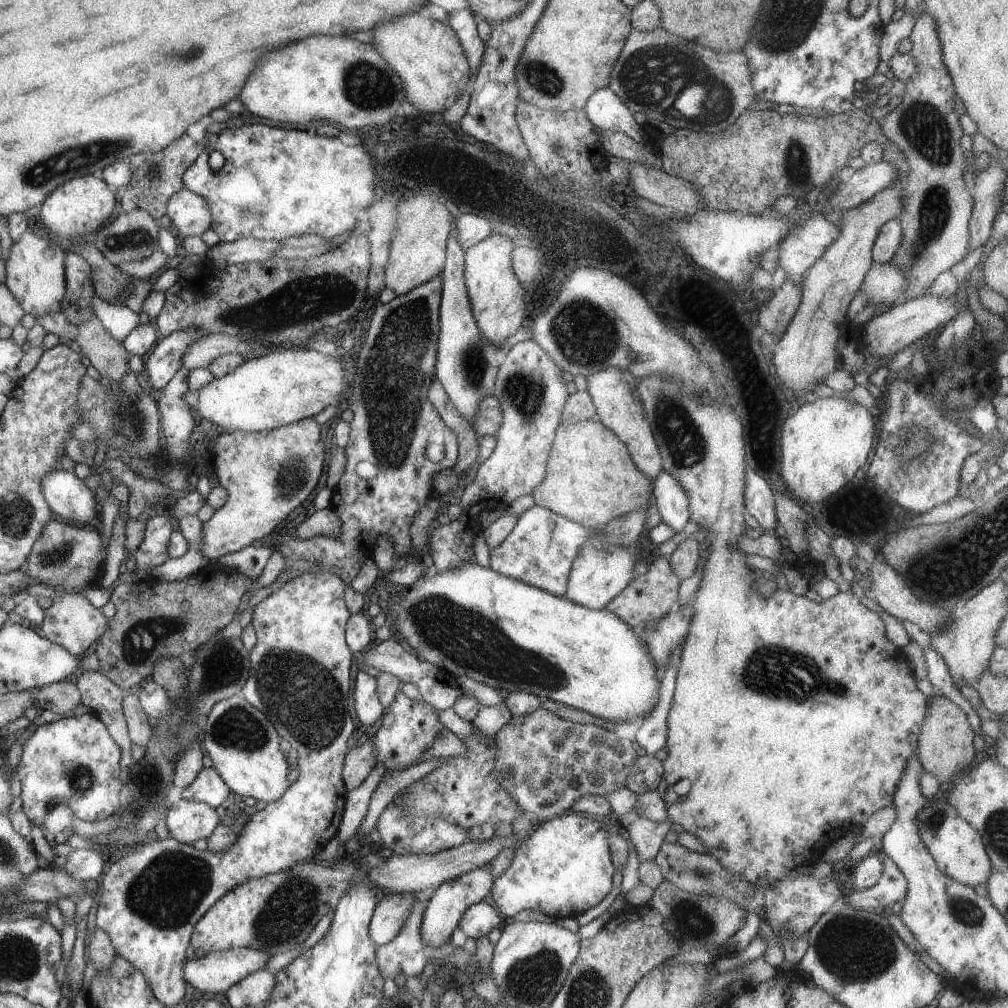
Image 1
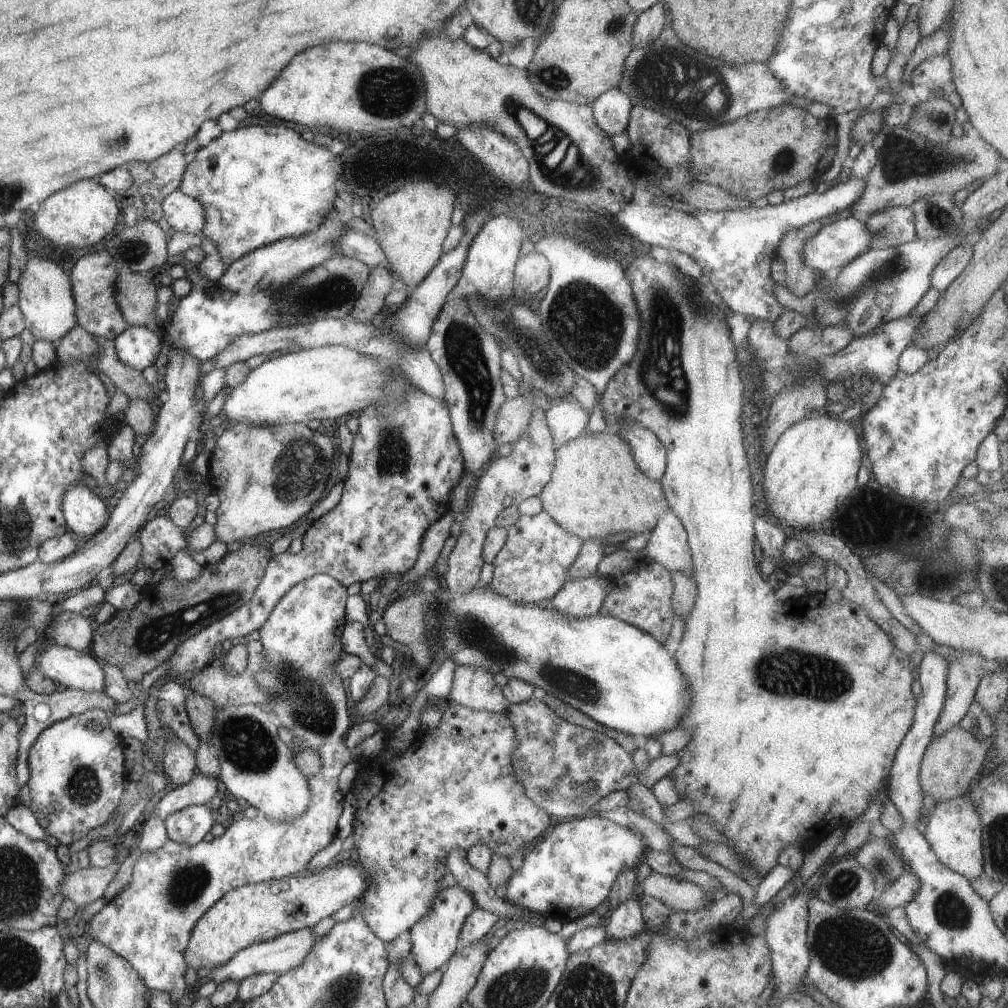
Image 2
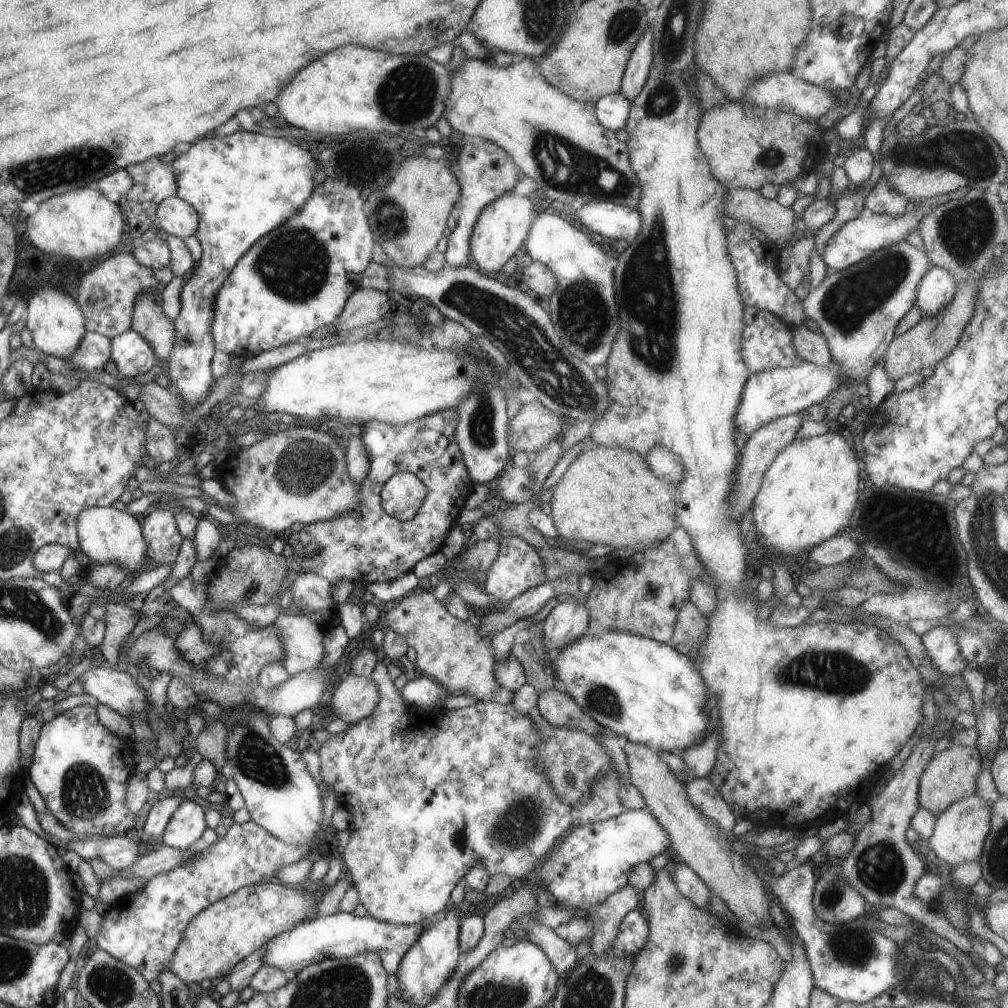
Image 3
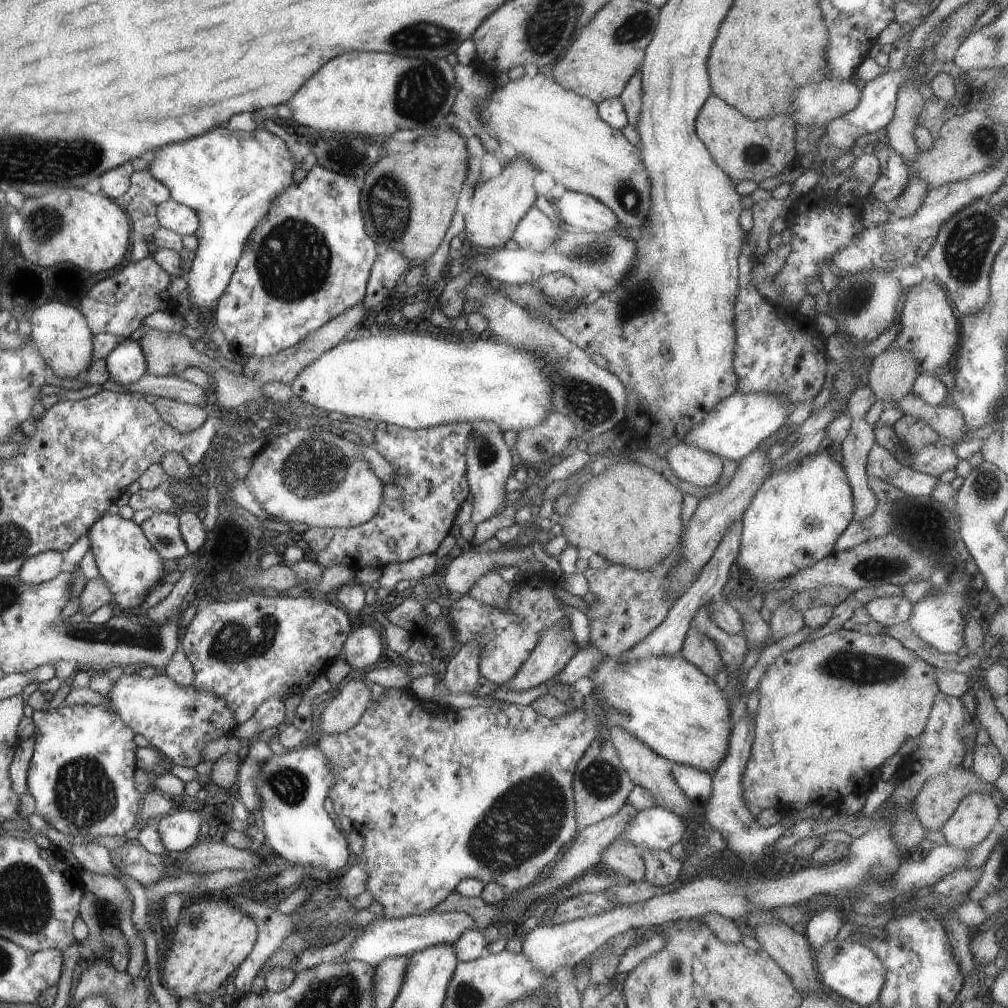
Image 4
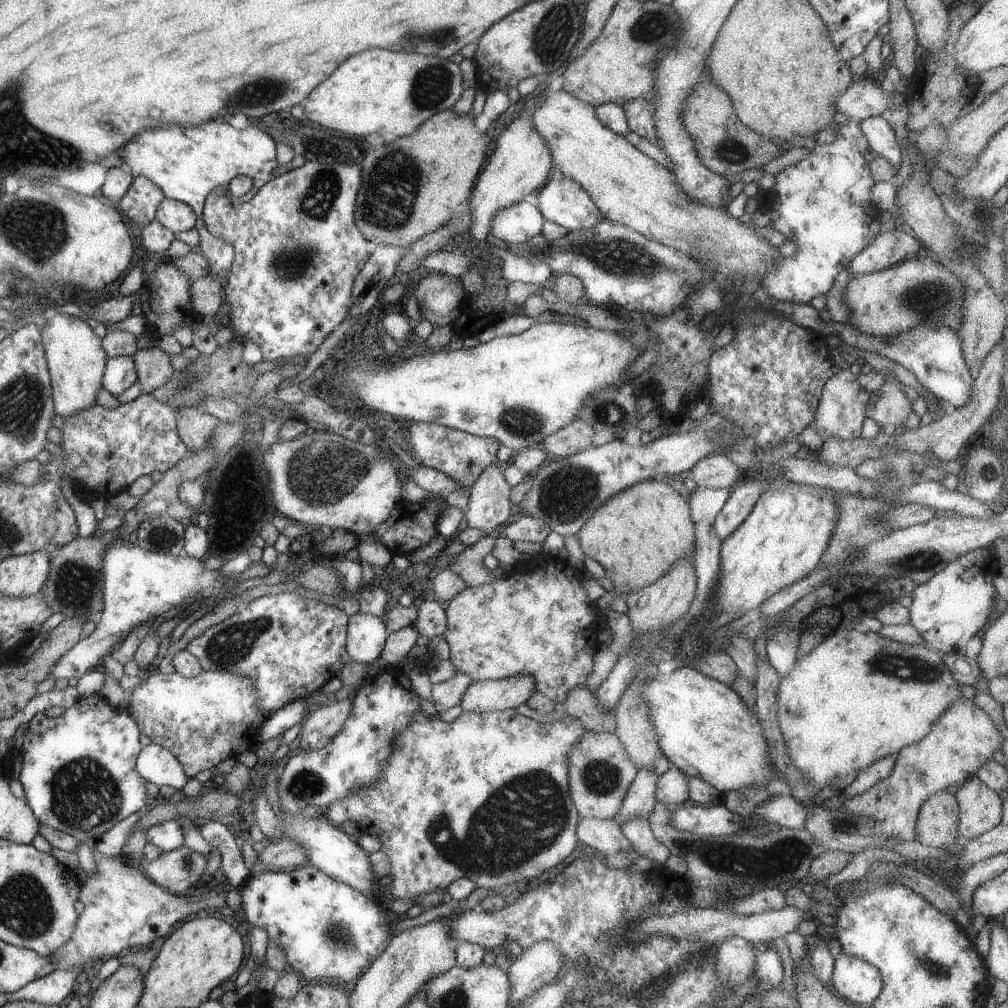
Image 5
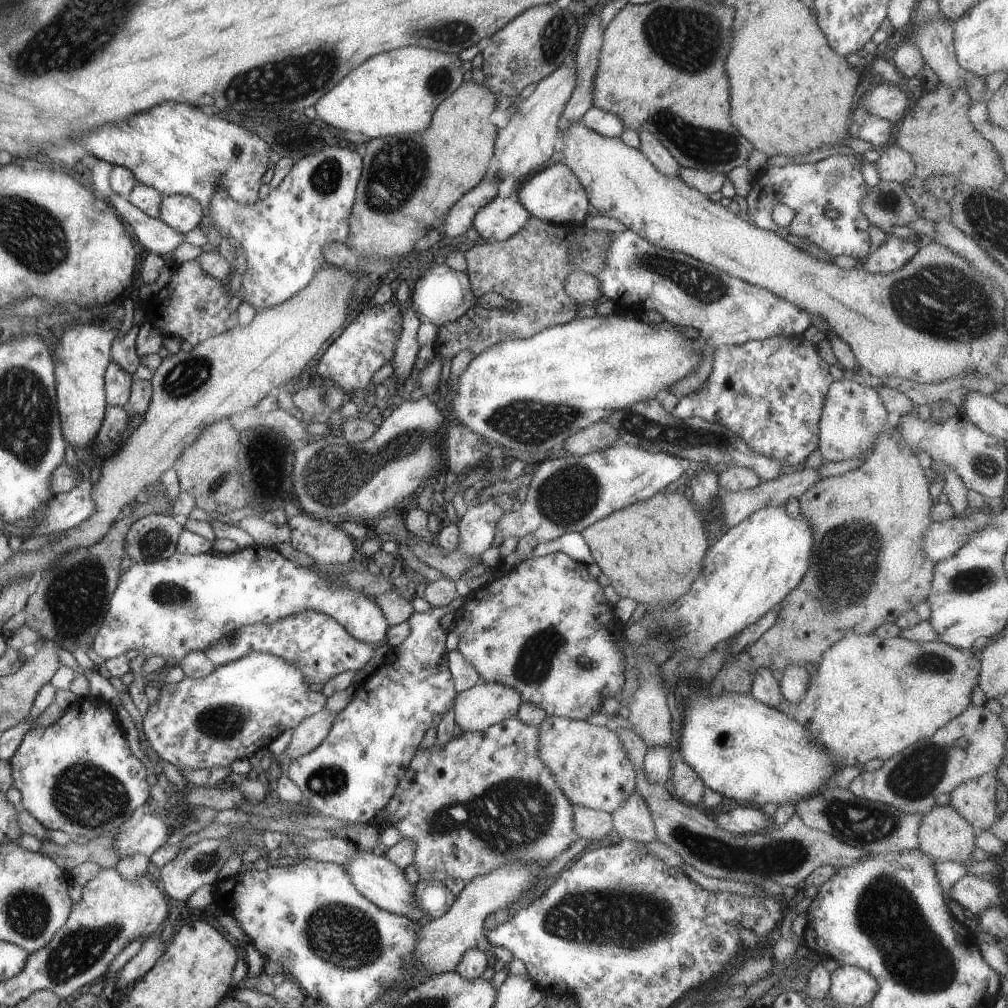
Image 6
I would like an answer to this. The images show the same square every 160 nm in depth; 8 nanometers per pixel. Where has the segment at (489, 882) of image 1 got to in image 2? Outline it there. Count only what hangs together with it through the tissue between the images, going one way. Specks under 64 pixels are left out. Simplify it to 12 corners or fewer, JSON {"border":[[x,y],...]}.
{"border":[[460,885],[442,889],[408,931],[422,976],[444,968],[460,949],[474,910]]}

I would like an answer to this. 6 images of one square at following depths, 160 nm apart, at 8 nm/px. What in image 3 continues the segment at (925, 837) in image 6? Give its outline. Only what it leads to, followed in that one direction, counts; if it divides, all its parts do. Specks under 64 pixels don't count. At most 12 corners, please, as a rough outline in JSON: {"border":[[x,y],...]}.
{"border":[[973,747],[934,755],[918,802],[938,816],[976,792],[982,768]]}

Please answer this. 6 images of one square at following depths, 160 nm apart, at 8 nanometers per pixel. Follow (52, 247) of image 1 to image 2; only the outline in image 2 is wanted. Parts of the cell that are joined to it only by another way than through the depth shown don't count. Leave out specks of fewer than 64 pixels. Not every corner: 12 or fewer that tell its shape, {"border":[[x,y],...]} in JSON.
{"border":[[32,258],[17,305],[36,341],[57,345],[77,325],[71,278]]}

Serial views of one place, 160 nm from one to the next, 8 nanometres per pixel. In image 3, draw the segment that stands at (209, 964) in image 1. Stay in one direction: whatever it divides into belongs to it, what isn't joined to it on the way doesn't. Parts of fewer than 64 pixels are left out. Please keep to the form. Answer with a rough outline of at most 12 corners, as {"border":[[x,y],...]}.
{"border":[[353,913],[316,917],[266,944],[289,975],[371,952],[395,974],[424,932]]}

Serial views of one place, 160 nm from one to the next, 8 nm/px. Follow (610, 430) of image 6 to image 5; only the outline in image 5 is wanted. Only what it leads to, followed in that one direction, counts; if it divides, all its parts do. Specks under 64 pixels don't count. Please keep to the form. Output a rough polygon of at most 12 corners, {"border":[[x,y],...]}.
{"border":[[576,418],[540,442],[549,459],[593,445],[594,428]]}

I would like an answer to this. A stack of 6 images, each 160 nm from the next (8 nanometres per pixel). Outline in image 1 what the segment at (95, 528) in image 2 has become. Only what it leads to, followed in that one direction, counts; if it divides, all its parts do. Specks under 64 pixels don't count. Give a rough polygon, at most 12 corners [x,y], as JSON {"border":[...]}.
{"border":[[75,473],[41,483],[54,516],[88,525],[101,503]]}

